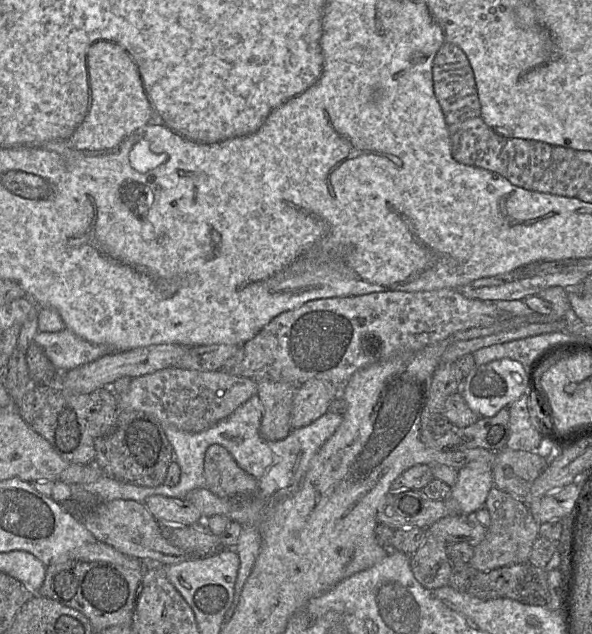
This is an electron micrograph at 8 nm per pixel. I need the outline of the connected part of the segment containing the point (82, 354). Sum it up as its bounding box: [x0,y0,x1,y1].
[36,328,112,372]

